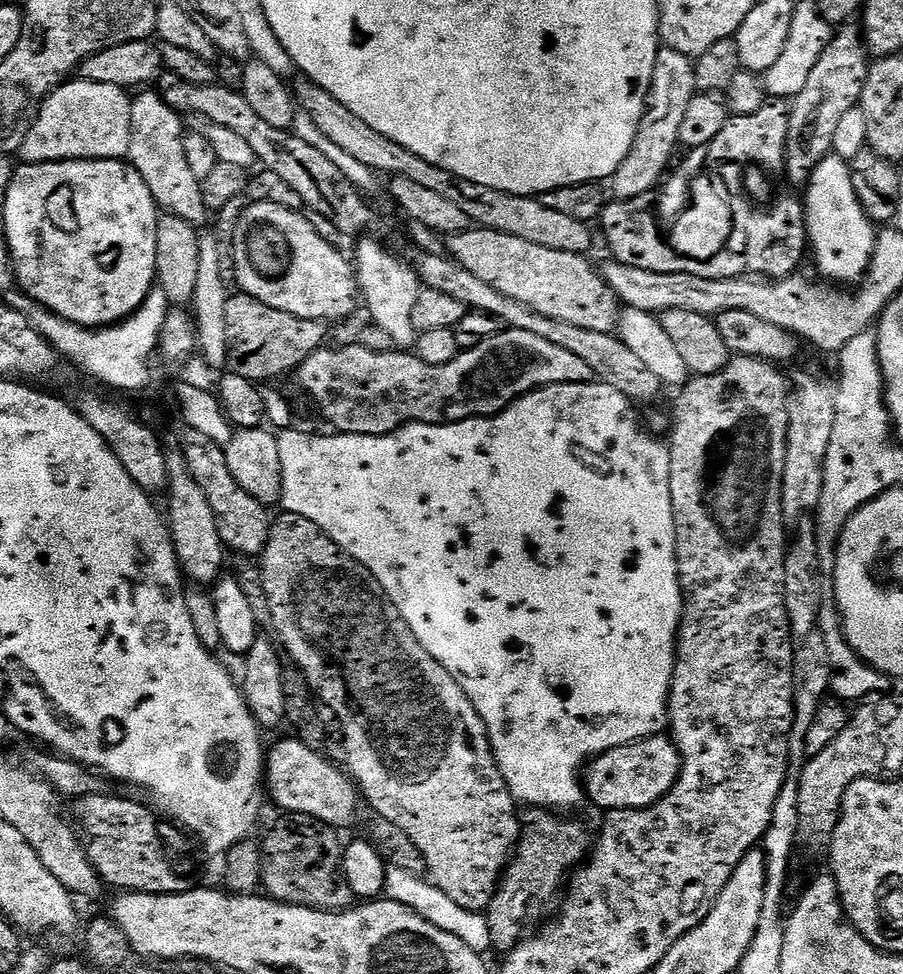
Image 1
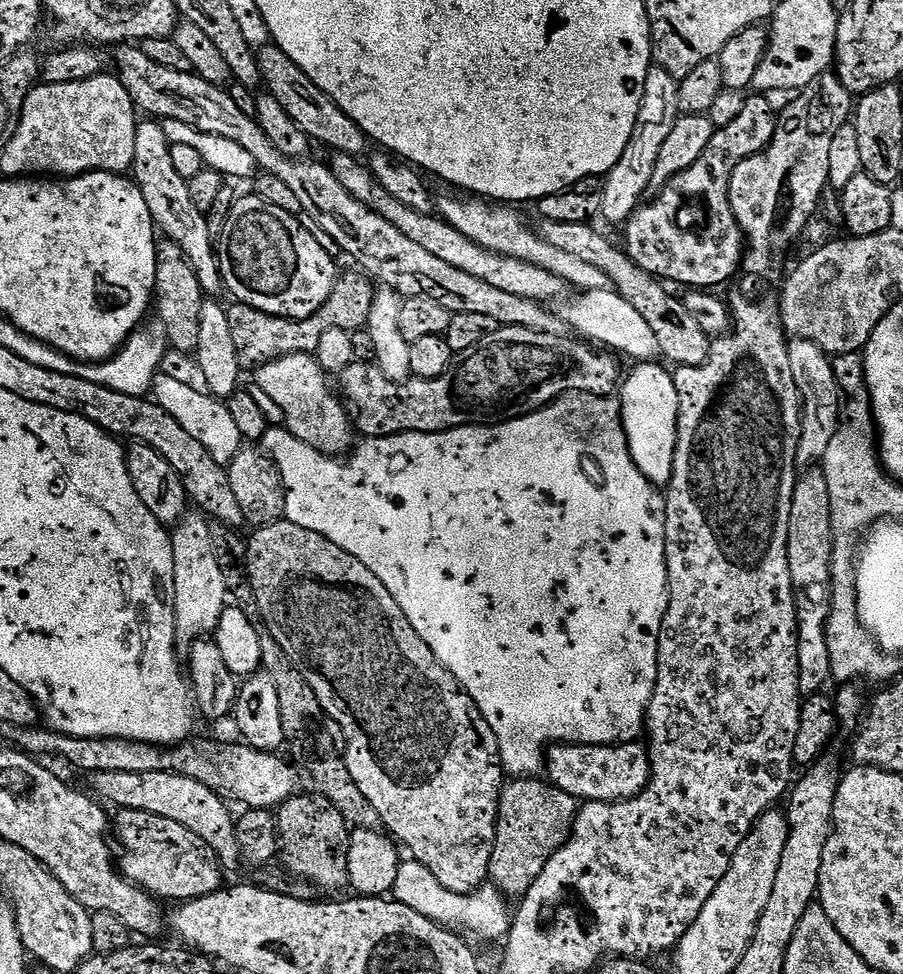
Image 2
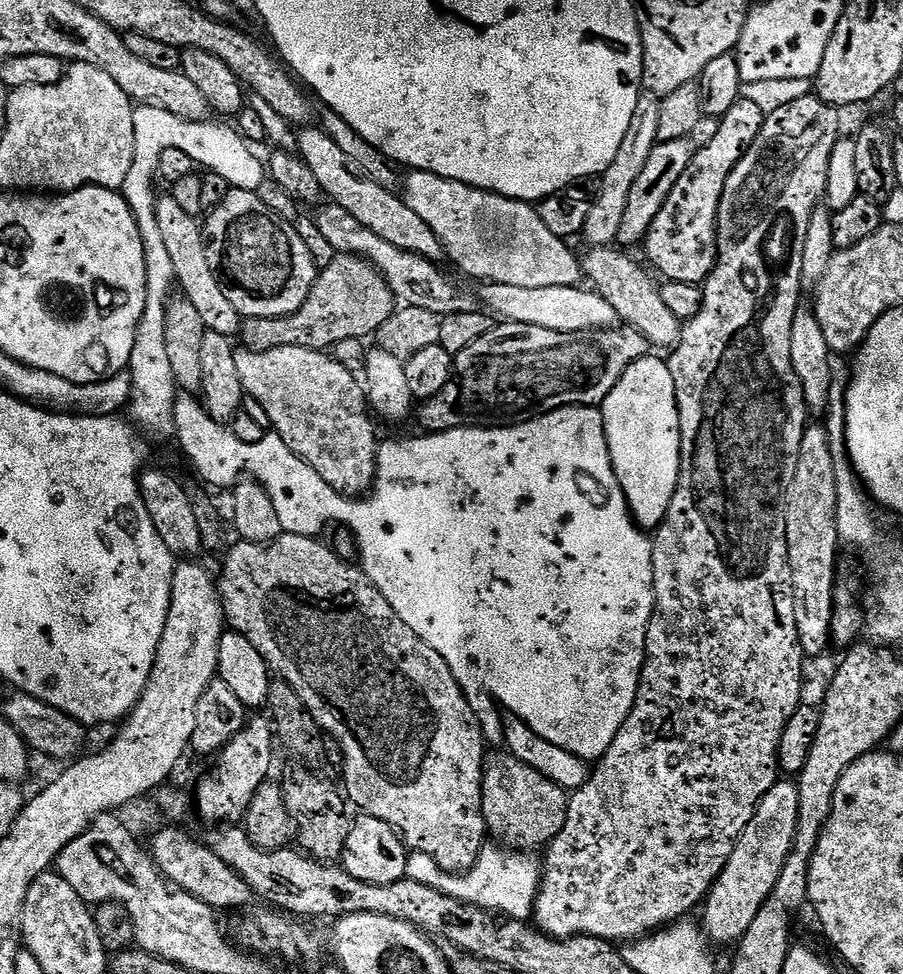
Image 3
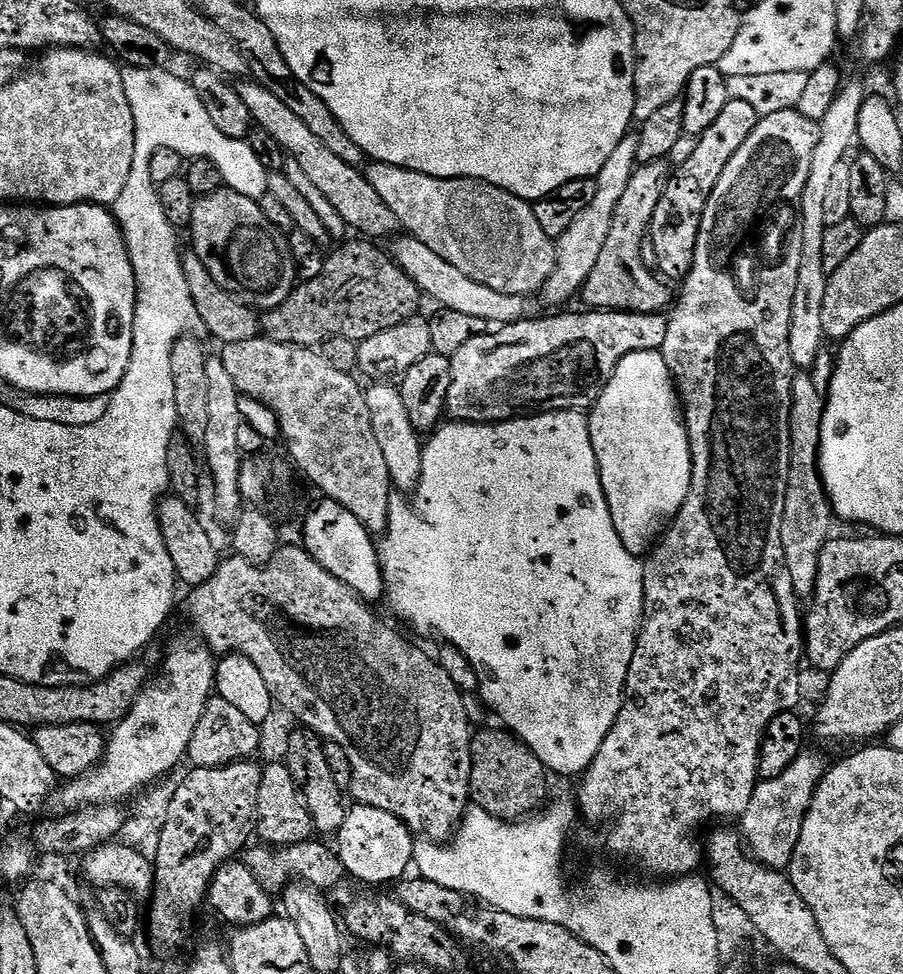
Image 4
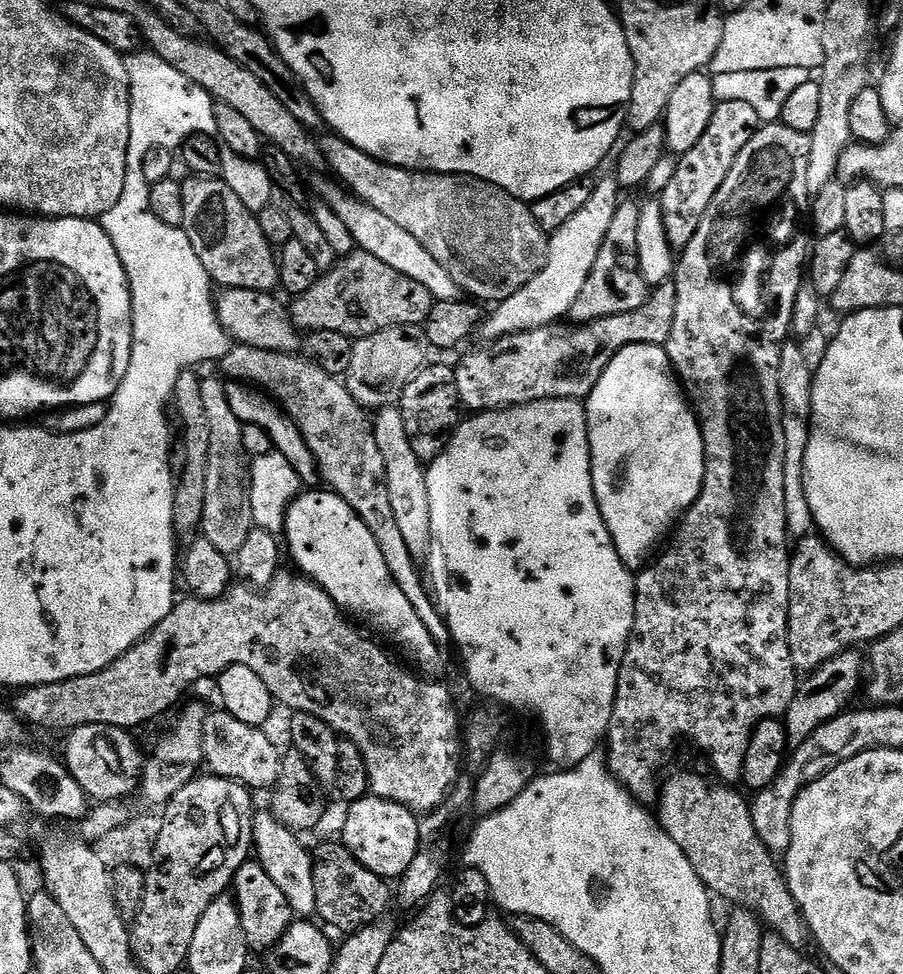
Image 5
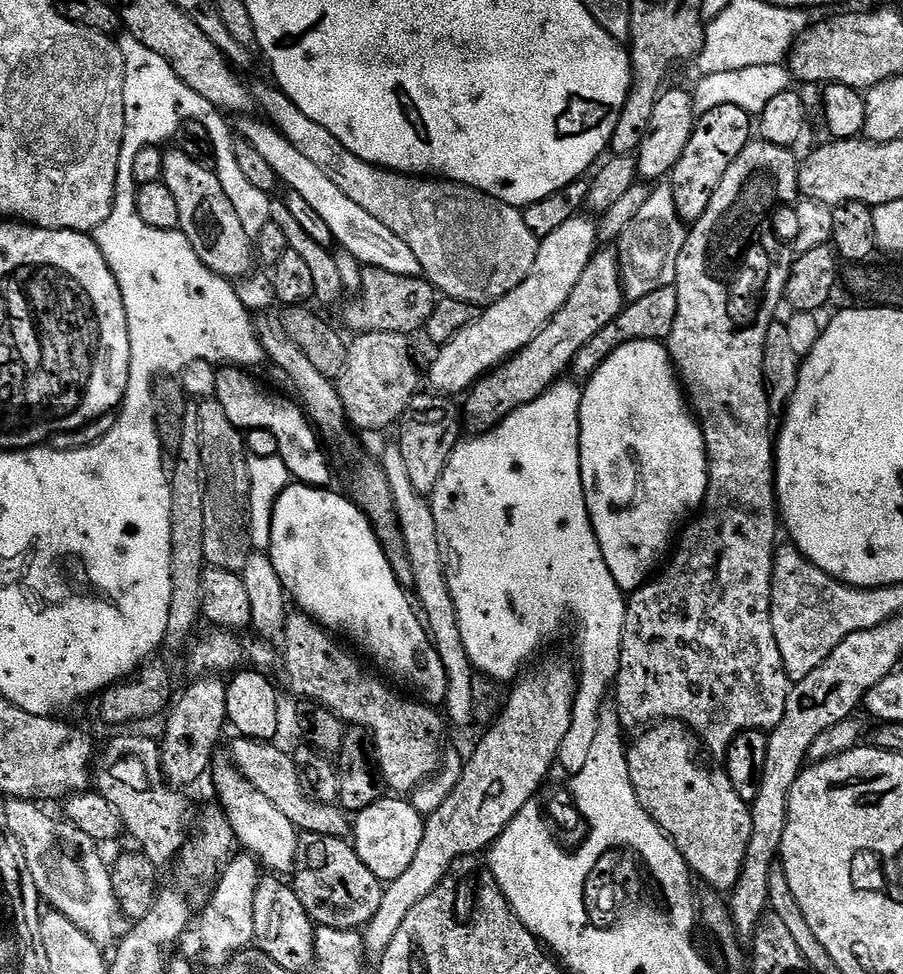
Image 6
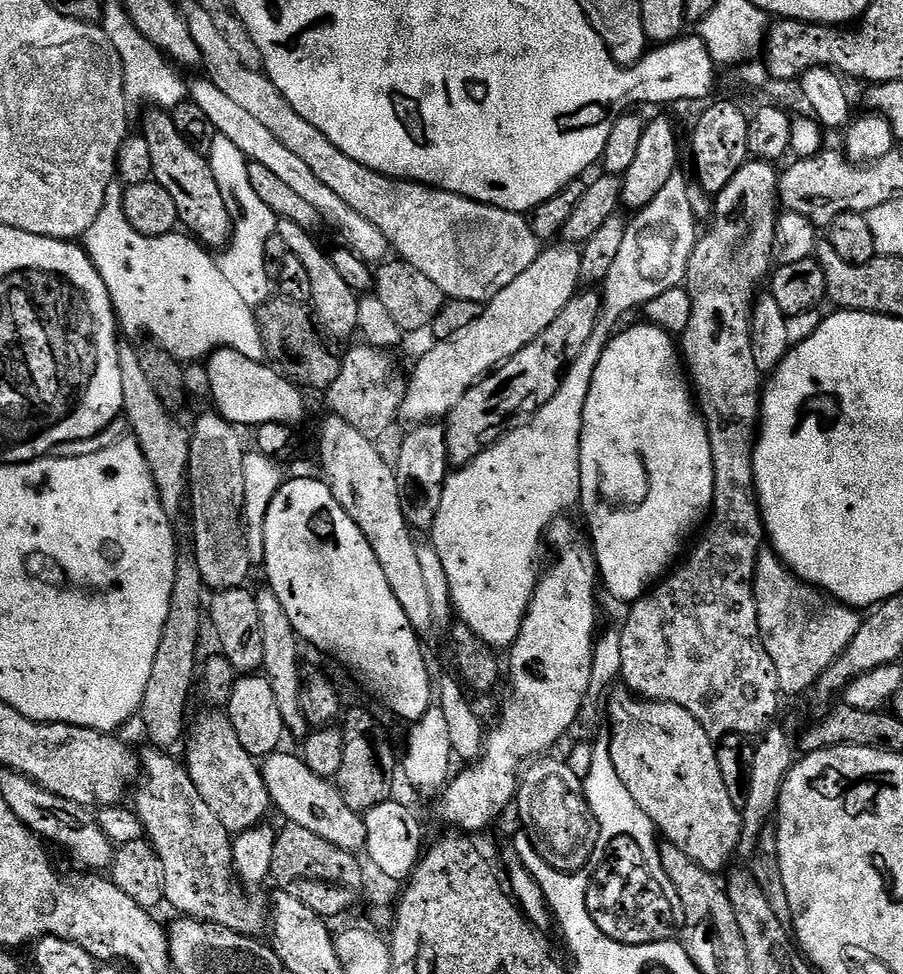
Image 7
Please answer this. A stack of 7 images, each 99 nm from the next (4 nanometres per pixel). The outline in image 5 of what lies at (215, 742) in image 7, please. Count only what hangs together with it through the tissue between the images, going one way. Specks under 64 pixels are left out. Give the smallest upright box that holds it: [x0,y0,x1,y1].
[252,811,316,918]

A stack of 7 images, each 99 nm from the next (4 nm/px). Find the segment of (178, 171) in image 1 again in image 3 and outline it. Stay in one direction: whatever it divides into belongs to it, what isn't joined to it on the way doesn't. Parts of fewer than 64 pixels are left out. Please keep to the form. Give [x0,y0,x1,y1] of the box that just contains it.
[156,194,242,337]

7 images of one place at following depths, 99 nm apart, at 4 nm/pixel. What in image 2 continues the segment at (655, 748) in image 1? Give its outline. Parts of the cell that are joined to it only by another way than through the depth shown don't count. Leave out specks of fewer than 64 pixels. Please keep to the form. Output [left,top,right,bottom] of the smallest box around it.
[542,742,652,802]

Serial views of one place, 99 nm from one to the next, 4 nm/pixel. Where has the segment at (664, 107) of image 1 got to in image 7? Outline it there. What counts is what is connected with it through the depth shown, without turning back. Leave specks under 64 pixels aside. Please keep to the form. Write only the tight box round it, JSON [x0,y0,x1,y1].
[400,246,581,422]

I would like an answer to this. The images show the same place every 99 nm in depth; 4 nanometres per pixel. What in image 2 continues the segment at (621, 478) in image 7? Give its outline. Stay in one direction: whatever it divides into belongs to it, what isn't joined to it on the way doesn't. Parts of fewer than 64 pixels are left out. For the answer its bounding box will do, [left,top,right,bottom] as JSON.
[618,362,678,485]

